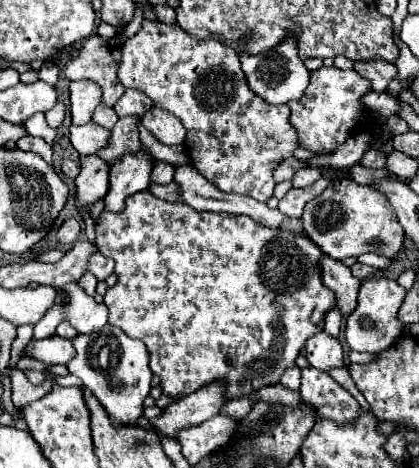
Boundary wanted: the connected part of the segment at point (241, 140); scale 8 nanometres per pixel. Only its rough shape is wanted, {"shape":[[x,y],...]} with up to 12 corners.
{"shape":[[144,19],[118,81],[186,127],[194,169],[268,201],[288,105],[220,41]]}

